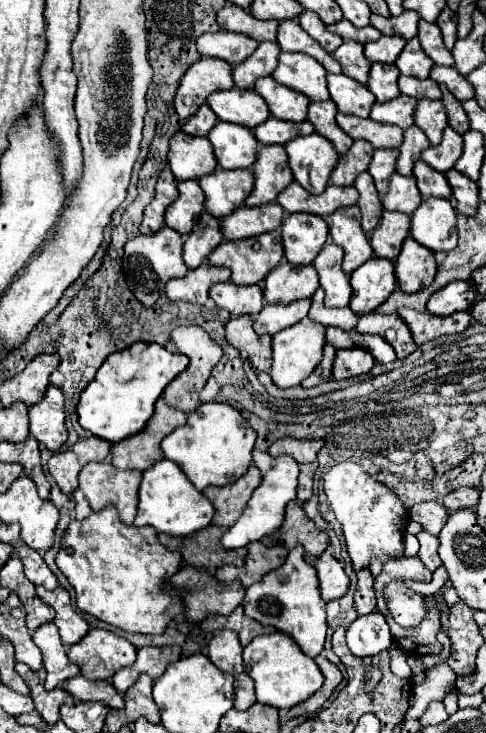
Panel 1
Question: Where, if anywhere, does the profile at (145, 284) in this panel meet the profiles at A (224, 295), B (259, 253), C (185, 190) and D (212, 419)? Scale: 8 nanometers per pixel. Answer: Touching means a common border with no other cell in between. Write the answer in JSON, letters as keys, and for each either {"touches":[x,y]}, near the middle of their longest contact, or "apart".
{"A":"apart","B":"apart","C":{"touches":[174,230]},"D":"apart"}

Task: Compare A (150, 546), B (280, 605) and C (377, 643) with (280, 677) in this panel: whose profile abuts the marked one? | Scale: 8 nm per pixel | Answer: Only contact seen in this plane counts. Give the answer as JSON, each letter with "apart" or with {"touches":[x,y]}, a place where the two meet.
{"A":"apart","B":{"touches":[297,643]},"C":"apart"}

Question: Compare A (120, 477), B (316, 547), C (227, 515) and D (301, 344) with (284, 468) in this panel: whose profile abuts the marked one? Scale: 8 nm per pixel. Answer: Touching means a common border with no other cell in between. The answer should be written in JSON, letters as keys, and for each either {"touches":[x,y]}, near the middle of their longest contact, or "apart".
{"A":"apart","B":{"touches":[281,524]},"C":{"touches":[250,495]},"D":"apart"}

